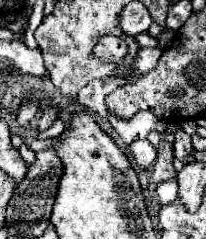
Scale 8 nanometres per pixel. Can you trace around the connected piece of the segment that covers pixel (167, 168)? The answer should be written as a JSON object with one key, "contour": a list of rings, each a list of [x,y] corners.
{"contour":[[[161,140],[159,146],[157,146],[157,160],[155,160],[155,166],[153,166],[153,180],[159,184],[167,178],[173,178],[177,176],[177,172],[173,170],[173,144],[171,142],[165,142]]]}

